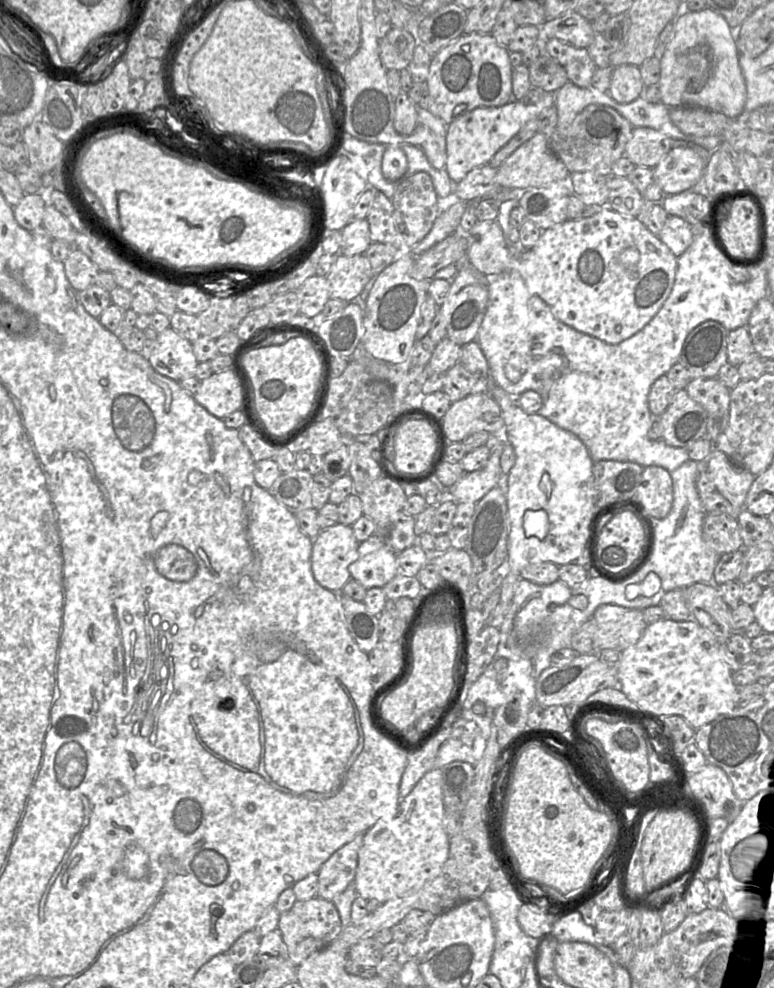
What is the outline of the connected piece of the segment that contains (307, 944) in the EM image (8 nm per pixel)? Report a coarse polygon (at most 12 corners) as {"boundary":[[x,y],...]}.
{"boundary":[[297,900],[277,926],[295,966],[343,928],[333,902]]}

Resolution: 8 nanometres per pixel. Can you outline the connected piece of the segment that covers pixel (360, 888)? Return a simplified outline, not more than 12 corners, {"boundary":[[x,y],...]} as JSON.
{"boundary":[[443,773],[363,834],[353,881],[383,903],[436,878],[449,855]]}

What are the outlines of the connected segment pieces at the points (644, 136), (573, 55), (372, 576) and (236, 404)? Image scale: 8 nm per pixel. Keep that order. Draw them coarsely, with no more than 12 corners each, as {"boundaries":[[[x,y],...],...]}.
{"boundaries":[[[635,127],[624,155],[654,167],[677,145],[649,127]],[[544,38],[544,52],[570,82],[591,87],[598,68],[587,48]],[[374,534],[360,542],[351,578],[366,589],[399,573],[396,553]],[[230,368],[201,380],[194,398],[224,419],[246,393]]]}

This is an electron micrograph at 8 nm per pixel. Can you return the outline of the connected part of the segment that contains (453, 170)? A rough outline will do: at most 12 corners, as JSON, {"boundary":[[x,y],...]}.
{"boundary":[[511,100],[447,125],[445,170],[458,183],[554,106]]}

